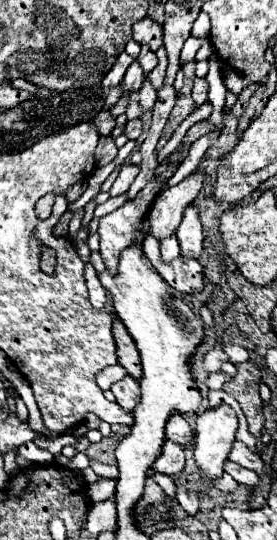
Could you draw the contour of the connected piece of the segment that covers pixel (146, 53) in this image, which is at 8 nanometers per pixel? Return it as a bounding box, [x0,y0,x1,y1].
[139,46,157,74]

